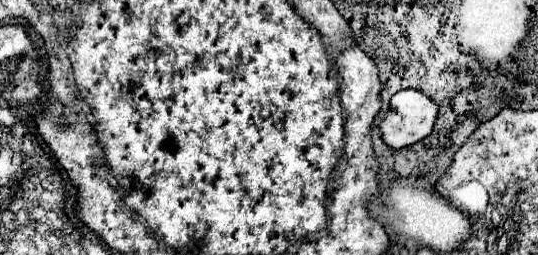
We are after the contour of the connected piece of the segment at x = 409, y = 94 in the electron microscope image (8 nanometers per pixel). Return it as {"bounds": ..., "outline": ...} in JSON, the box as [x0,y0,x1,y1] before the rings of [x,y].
{"bounds":[379,90,437,150],"outline":[[[401,90],[391,98],[389,112],[379,124],[381,138],[391,150],[411,146],[431,134],[437,104],[419,90]]]}

